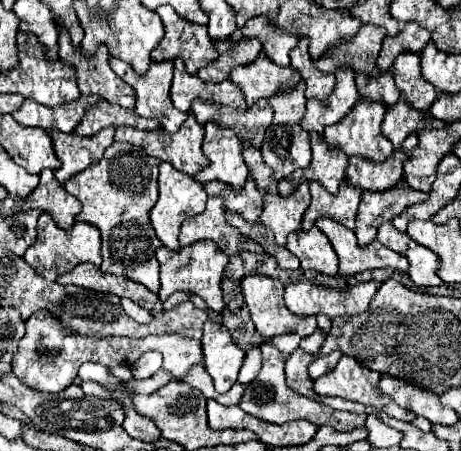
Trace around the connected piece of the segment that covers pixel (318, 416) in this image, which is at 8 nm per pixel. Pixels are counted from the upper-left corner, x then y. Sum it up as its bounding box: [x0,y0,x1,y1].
[238,342,366,432]

